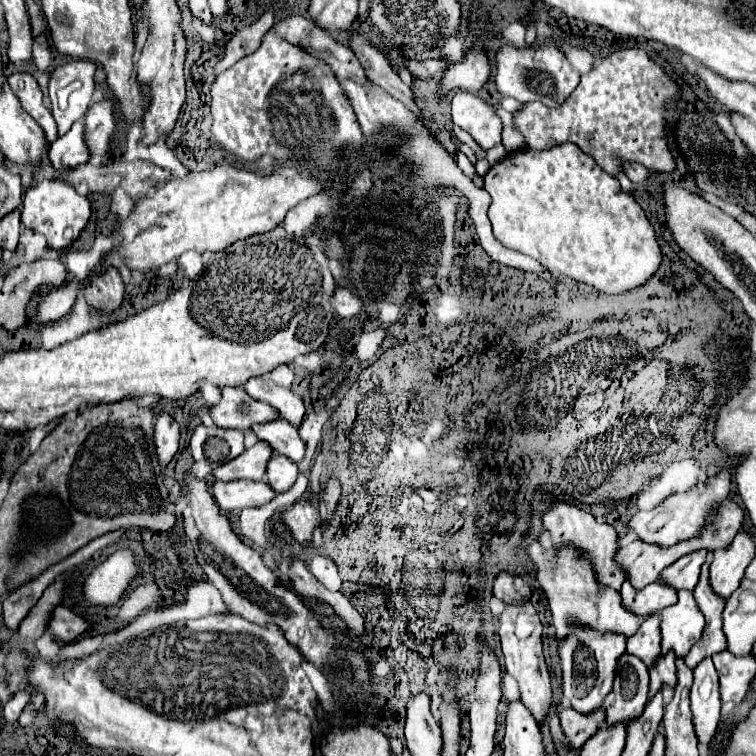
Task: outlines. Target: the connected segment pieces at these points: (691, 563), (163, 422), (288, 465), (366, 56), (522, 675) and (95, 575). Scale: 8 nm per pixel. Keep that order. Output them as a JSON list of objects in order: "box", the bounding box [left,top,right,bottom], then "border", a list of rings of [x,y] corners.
[{"box":[661,551,707,591],"border":[[[693,551],[689,555],[683,555],[681,559],[677,559],[675,563],[671,563],[663,573],[661,573],[661,581],[665,581],[667,585],[679,589],[689,589],[693,591],[693,587],[697,585],[699,579],[699,571],[701,565],[705,563],[707,551]]]},{"box":[155,411,179,467],"border":[[[161,411],[155,419],[155,445],[157,455],[161,459],[161,467],[165,467],[179,449],[179,425],[165,411]]]},{"box":[267,455,299,493],"border":[[[283,455],[271,457],[271,461],[267,465],[267,481],[277,493],[289,491],[291,485],[295,483],[297,475],[299,475],[299,467],[291,459],[285,459]]]},{"box":[349,35,421,117],"border":[[[351,35],[349,37],[349,47],[353,49],[353,53],[357,55],[357,59],[361,61],[361,65],[367,71],[367,77],[377,83],[381,89],[385,89],[391,97],[399,99],[401,103],[405,103],[405,107],[409,107],[417,117],[421,117],[421,111],[415,103],[415,95],[413,91],[399,79],[399,75],[391,69],[389,61],[375,49],[371,47],[361,35]]]},{"box":[499,601,551,725],"border":[[[527,601],[523,605],[507,605],[505,611],[499,617],[499,637],[501,637],[501,649],[505,655],[505,669],[507,673],[517,679],[521,689],[521,703],[529,707],[535,721],[541,725],[545,721],[545,715],[551,707],[551,677],[545,665],[545,657],[541,651],[541,621],[537,619],[535,607]]]},{"box":[83,549,139,605],"border":[[[119,549],[99,563],[83,583],[83,599],[91,605],[115,605],[129,583],[139,575],[139,565],[131,549]]]}]

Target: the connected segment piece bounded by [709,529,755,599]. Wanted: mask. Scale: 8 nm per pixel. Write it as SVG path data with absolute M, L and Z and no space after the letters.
M741 529L735 539L725 547L713 551L713 563L711 563L711 587L721 597L729 597L743 579L743 573L747 565L755 557L755 543L753 535Z

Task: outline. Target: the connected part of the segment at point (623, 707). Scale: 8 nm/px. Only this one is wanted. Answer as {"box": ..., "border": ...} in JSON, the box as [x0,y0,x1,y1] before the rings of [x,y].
{"box":[605,653,649,725],"border":[[[623,653],[621,661],[617,661],[617,675],[613,681],[613,691],[605,697],[605,713],[607,725],[617,721],[629,721],[641,715],[649,691],[649,671],[645,663],[635,655]]]}

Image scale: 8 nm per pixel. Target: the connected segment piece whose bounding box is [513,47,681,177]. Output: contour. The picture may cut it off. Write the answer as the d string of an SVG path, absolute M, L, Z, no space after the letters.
M619 49L605 57L599 65L591 67L589 73L581 75L581 81L573 95L565 99L565 103L557 107L545 107L543 103L523 103L519 111L513 113L515 129L525 137L525 147L529 149L551 149L553 145L571 141L577 143L587 155L591 155L599 167L603 167L611 177L623 173L621 163L641 163L653 171L675 171L675 157L669 149L665 125L667 125L667 107L671 101L677 101L681 89L673 77L665 73L661 65L657 65L643 49Z

